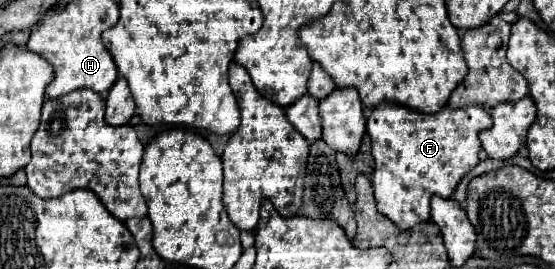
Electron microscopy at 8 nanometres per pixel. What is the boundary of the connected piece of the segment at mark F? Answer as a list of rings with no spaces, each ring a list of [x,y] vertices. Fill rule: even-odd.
[[[391,101],[373,107],[367,117],[367,133],[375,159],[371,183],[379,213],[389,217],[399,229],[411,229],[427,221],[431,195],[449,197],[459,179],[479,163],[481,143],[477,133],[489,127],[491,117],[483,105],[469,105],[463,109],[445,105],[429,115]]]

